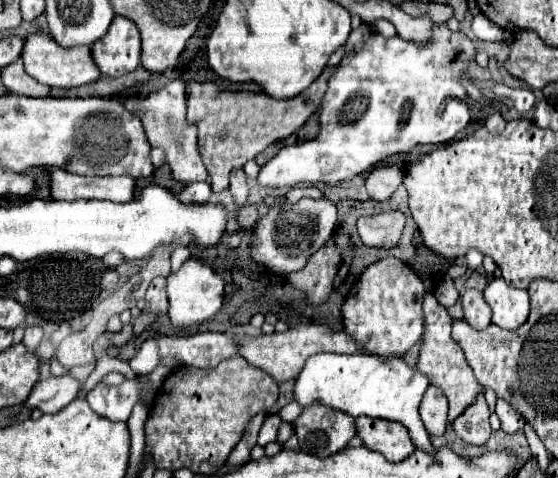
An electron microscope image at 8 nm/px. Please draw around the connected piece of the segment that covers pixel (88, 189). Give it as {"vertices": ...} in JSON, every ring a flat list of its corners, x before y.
{"vertices":[[51,168,51,196,55,200,111,200,111,202,129,202,135,198,135,178,89,178,71,174,63,168]]}

